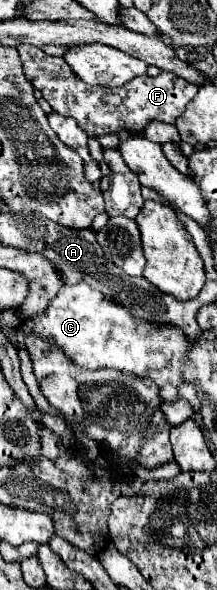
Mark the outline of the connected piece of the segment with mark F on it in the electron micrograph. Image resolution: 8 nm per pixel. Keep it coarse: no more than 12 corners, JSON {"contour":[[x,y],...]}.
{"contour":[[17,46],[27,80],[91,136],[175,124],[197,84],[173,72],[105,90]]}

